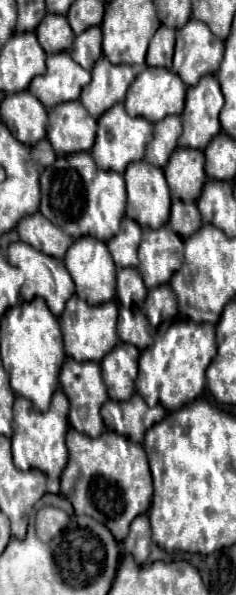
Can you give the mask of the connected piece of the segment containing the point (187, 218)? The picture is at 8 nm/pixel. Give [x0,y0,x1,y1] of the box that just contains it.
[167,200,201,238]

